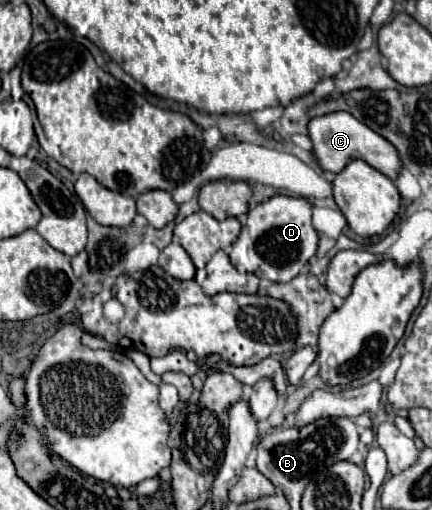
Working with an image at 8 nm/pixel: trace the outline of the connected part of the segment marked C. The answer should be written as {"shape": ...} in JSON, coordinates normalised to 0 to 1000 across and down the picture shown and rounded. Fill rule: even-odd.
{"shape":[[[769,220],[755,227],[722,231],[713,243],[713,259],[727,282],[727,306],[755,337],[792,337],[801,322],[810,322],[824,310],[852,318],[861,329],[880,333],[907,353],[917,353],[917,345],[931,333],[931,314],[926,314],[921,294],[889,267],[870,263],[847,243],[829,239],[810,220]]]}

